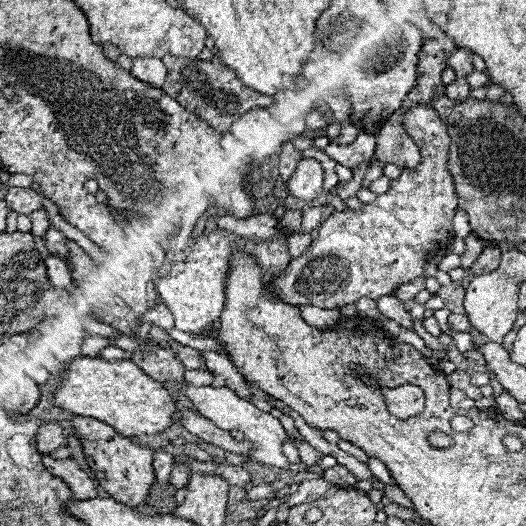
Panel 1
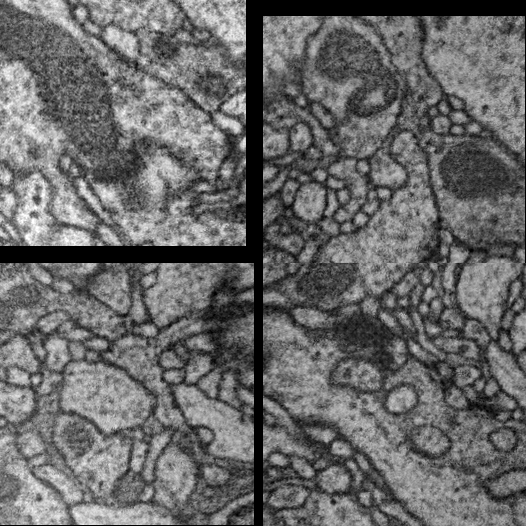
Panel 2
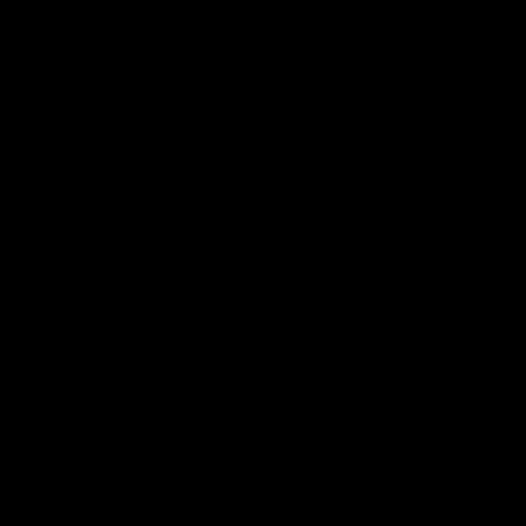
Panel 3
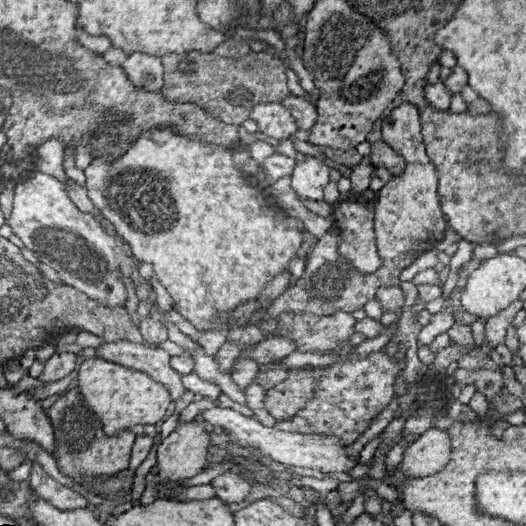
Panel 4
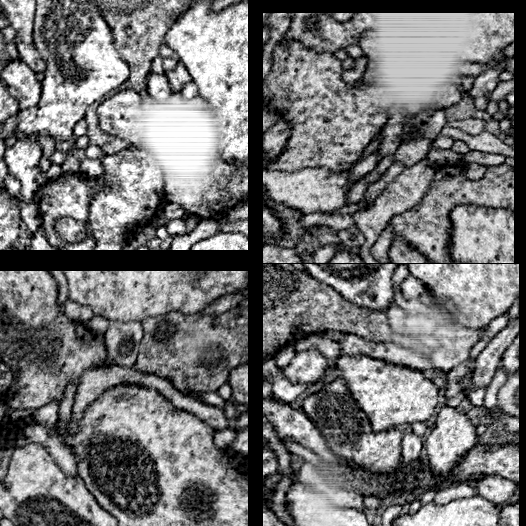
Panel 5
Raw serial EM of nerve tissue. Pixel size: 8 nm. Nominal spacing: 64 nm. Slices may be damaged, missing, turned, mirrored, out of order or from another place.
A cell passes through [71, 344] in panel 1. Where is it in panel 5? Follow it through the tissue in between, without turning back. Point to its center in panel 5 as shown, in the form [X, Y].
[307, 368]

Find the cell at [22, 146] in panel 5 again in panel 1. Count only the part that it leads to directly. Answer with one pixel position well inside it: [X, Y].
[306, 183]

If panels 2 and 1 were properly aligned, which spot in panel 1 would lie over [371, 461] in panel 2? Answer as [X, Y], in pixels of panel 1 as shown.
[380, 458]

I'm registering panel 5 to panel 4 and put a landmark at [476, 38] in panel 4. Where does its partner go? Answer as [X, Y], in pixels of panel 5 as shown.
[200, 42]

